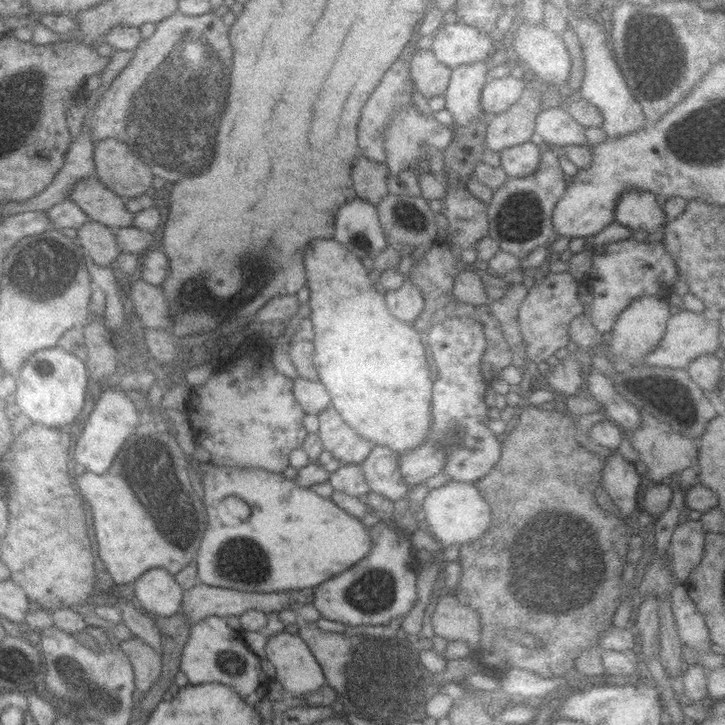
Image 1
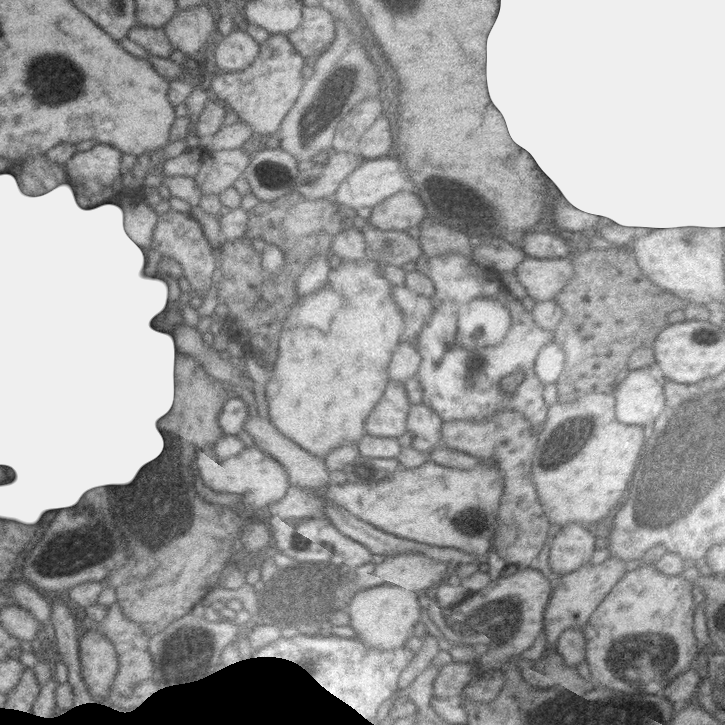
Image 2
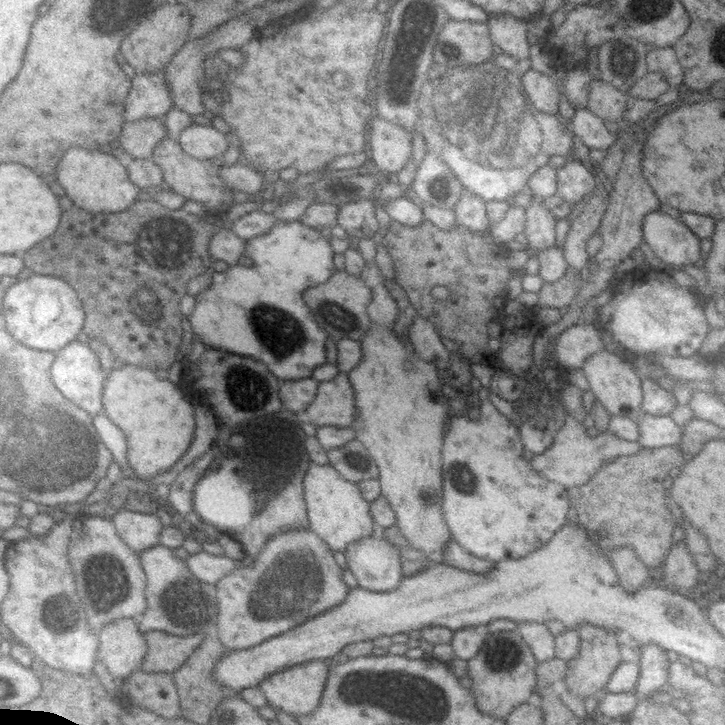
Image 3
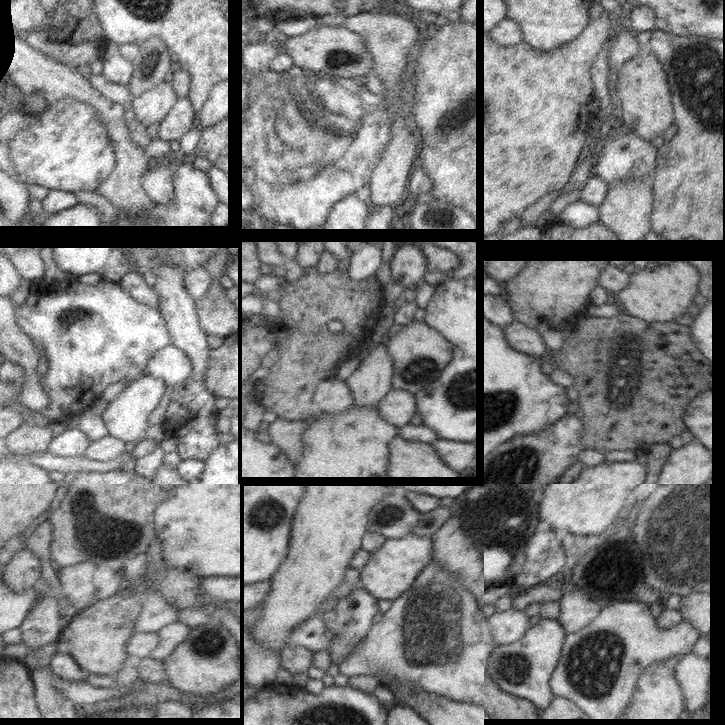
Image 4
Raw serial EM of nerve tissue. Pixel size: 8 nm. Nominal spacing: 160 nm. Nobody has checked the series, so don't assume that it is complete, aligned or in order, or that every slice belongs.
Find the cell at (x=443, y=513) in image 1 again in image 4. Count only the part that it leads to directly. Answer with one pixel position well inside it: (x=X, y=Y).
(x=221, y=522)

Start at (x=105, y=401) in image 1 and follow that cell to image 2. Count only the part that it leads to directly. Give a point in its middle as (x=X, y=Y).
(x=637, y=396)

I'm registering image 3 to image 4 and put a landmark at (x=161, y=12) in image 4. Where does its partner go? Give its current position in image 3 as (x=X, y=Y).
(x=624, y=23)

